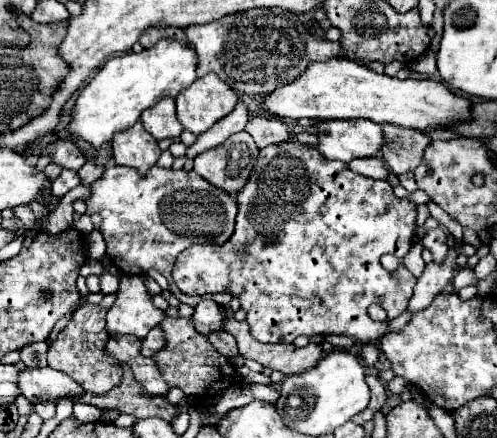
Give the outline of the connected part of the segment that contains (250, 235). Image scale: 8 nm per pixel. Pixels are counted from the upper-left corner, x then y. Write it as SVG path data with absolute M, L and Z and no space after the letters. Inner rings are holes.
M282 142L282 144L272 144L260 150L256 166L246 182L246 186L236 194L238 198L238 218L236 218L236 230L230 238L230 242L226 242L226 246L206 246L206 244L194 244L188 250L184 250L172 270L174 282L180 288L182 294L188 296L202 296L202 294L210 294L210 292L228 292L232 296L236 296L242 304L242 308L248 312L246 322L250 324L250 332L256 340L260 342L268 342L268 344L280 344L280 342L294 342L298 336L316 336L316 334L346 334L362 344L366 342L376 342L378 338L382 338L382 334L388 330L388 322L394 320L396 316L400 316L406 308L408 308L408 300L412 298L414 286L416 286L416 278L412 276L412 272L400 264L394 272L386 272L380 264L380 256L382 254L394 254L398 258L404 258L408 254L408 250L412 248L412 240L416 236L416 204L410 202L408 198L398 198L392 192L392 186L386 180L372 180L366 178L362 174L350 172L348 166L344 162L326 162L326 158L322 158L322 154L318 154L318 150L314 146L306 146L306 144L298 144L298 142ZM370 304L380 304L386 312L388 318L384 322L374 322L368 316L368 306Z

